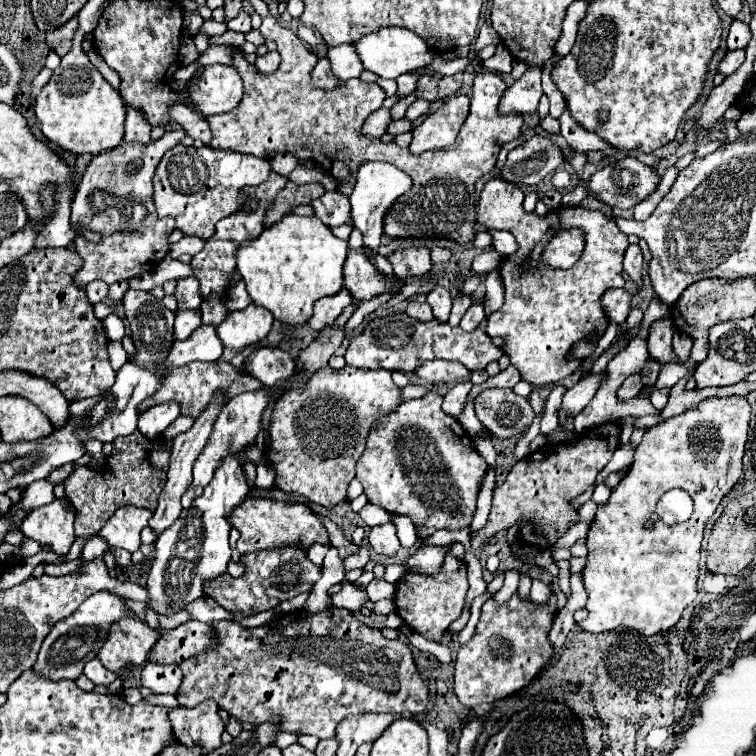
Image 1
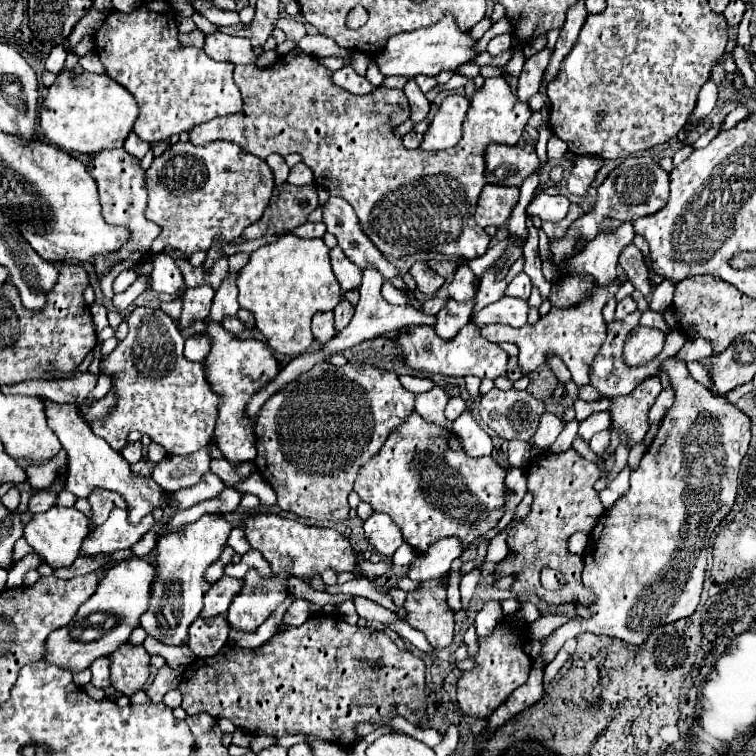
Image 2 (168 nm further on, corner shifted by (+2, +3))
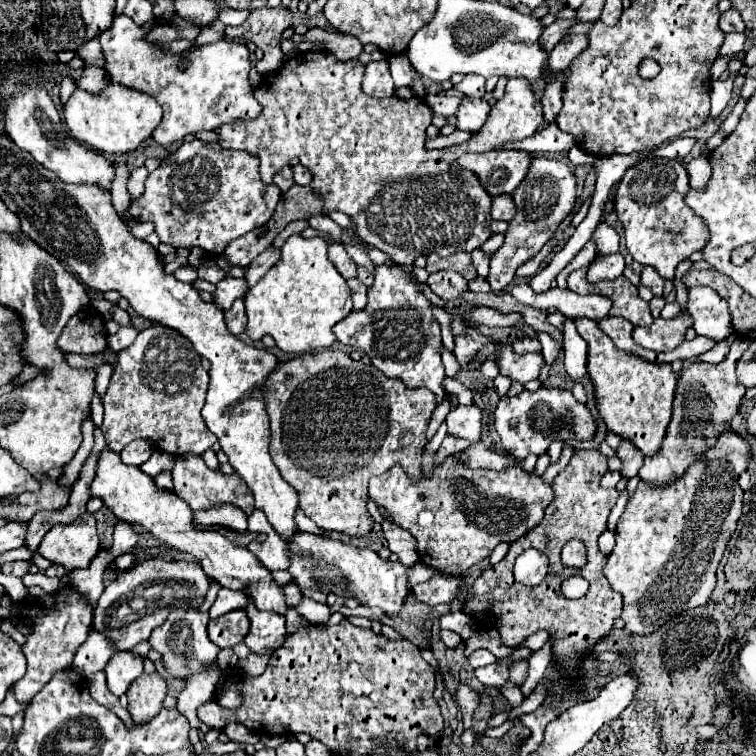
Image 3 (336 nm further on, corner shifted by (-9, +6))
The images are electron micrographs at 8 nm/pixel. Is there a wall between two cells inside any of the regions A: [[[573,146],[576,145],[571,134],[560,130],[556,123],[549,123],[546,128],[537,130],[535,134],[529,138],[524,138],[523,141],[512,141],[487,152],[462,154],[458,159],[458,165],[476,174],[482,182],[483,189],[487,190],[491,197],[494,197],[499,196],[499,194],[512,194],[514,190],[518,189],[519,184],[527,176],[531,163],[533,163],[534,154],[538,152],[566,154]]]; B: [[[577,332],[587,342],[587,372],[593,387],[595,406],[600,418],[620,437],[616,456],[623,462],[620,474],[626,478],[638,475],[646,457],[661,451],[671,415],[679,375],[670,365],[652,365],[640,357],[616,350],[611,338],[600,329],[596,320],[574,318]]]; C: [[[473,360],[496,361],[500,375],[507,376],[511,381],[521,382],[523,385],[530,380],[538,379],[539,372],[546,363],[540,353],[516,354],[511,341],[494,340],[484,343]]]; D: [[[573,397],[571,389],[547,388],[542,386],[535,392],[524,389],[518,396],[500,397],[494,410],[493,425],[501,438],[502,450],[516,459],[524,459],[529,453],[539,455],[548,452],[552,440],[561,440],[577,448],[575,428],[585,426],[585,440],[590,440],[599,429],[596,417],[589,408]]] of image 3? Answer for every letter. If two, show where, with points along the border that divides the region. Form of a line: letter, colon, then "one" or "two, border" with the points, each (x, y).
A: two, border (499, 148), (524, 149), (533, 155)
B: two, border (620, 438), (629, 438), (646, 456)
C: one
D: one

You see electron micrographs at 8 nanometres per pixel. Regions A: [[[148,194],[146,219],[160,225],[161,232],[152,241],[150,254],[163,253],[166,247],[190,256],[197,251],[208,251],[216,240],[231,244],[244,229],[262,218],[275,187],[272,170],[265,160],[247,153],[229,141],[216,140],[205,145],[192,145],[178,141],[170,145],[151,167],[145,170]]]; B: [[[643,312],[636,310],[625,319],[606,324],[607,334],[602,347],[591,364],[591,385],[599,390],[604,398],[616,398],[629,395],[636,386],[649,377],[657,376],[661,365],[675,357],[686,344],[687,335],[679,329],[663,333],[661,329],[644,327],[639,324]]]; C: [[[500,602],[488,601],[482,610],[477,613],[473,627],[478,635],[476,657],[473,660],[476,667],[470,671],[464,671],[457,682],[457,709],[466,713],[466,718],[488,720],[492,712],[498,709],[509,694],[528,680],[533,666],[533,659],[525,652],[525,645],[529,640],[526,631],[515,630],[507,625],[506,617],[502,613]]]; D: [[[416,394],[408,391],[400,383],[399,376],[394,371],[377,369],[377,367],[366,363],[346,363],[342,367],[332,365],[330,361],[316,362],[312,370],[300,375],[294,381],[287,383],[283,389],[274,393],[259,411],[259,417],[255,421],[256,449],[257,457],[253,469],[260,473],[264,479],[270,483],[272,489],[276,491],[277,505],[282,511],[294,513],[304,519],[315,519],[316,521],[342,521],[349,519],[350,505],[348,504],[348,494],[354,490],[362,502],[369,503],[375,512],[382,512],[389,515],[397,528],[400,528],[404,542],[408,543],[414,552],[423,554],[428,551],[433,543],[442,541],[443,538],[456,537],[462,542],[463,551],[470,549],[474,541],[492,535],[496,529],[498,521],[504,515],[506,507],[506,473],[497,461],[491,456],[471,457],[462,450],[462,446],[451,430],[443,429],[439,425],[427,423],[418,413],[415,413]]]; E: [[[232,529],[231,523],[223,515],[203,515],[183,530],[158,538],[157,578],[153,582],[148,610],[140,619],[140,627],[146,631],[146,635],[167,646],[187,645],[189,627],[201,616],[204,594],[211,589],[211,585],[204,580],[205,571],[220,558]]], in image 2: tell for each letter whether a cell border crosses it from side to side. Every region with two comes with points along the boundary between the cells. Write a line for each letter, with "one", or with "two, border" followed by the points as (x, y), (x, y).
A: one
B: two, border (638, 324), (624, 340), (622, 355), (629, 364), (645, 363), (657, 355), (667, 334)
C: two, border (504, 622), (499, 623), (487, 635), (478, 638)
D: two, border (414, 412), (385, 439), (379, 451), (358, 470), (352, 485), (353, 489)
E: one

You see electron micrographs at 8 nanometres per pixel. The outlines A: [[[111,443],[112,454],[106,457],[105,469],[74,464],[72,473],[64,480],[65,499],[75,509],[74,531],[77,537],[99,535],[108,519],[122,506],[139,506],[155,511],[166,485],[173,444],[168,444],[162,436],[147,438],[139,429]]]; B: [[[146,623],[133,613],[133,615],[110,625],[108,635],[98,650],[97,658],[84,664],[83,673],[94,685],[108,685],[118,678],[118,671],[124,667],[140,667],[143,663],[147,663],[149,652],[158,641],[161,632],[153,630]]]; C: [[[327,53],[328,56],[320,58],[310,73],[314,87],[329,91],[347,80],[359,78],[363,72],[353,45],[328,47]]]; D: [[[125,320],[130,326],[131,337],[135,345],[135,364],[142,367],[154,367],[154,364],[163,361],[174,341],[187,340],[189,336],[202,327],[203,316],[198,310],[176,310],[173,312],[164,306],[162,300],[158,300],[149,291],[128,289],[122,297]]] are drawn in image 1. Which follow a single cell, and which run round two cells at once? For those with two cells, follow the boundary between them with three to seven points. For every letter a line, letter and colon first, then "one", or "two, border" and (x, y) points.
A: one
B: two, border (97, 656), (106, 667), (116, 673)
C: two, border (327, 56), (330, 71), (337, 84)
D: two, border (175, 312), (172, 325), (172, 336), (175, 340)

